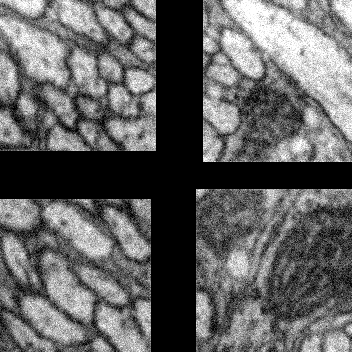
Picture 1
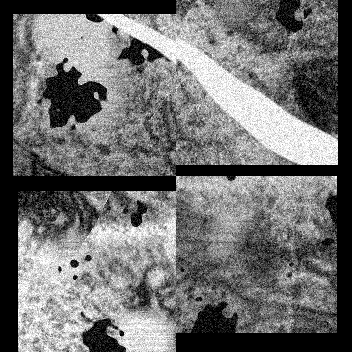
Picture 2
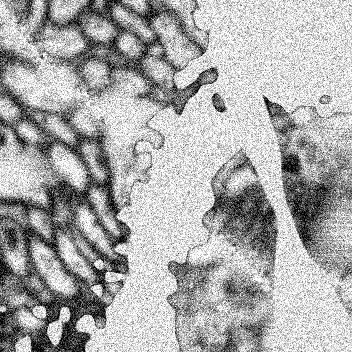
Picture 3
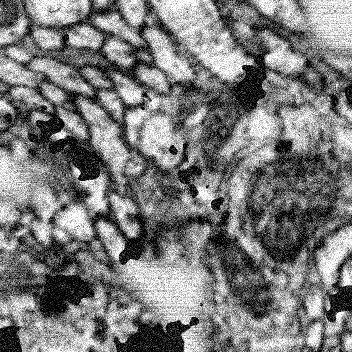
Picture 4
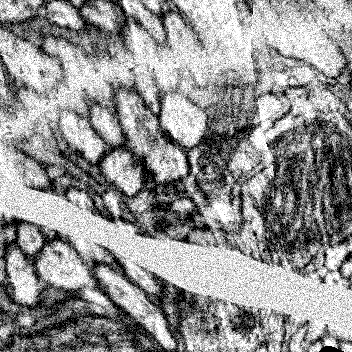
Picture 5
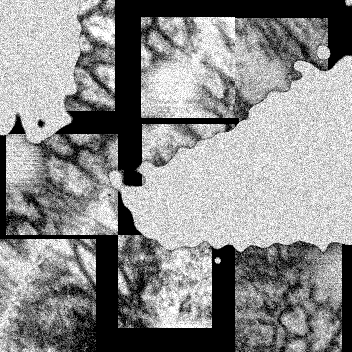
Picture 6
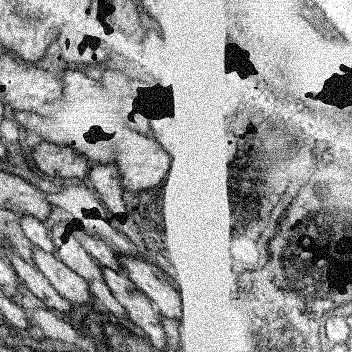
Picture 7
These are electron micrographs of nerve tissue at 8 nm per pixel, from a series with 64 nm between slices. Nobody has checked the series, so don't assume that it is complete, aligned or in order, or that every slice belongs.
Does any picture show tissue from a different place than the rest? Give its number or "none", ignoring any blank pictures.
2

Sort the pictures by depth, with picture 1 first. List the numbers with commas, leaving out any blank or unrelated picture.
1, 7, 3, 6, 5, 4

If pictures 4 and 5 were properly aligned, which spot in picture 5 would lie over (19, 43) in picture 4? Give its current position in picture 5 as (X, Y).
(27, 14)

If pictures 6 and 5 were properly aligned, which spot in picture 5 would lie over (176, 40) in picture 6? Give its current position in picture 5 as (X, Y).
(156, 12)

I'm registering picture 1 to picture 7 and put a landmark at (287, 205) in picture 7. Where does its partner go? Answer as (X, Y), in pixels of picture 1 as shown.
(280, 198)

